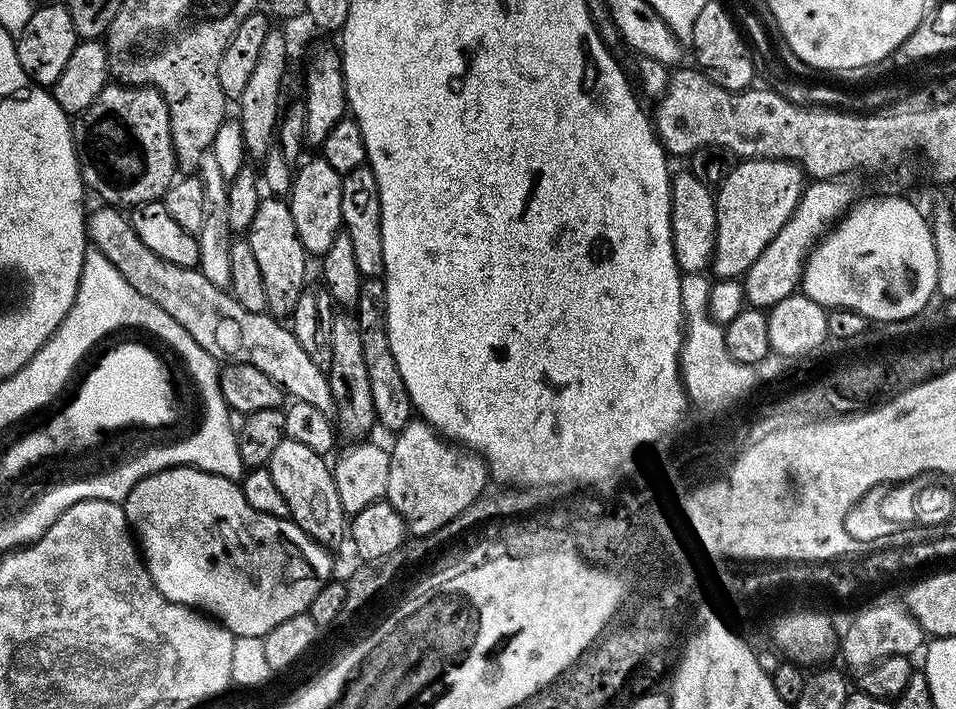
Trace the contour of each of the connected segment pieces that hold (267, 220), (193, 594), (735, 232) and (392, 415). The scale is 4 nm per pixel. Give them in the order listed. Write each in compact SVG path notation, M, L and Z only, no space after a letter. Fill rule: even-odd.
M274 195L261 199L246 238L250 242L250 250L254 253L254 259L258 262L262 273L268 315L277 318L291 317L294 306L298 306L298 298L302 298L309 283L310 257L302 246L302 238L298 238L298 229L294 226L294 214L290 214L287 199Z
M167 468L165 472L156 472L153 476L140 480L138 486L134 486L134 490L130 490L130 494L122 503L129 525L134 529L135 535L142 545L144 562L148 565L148 573L154 586L158 586L160 593L170 602L184 604L187 608L195 608L201 613L207 614L211 619L223 624L235 637L264 637L267 632L274 630L274 626L278 626L278 622L286 622L286 618L294 618L300 612L307 612L314 594L318 594L318 590L322 590L322 586L333 579L332 556L328 553L331 551L325 545L319 544L317 540L306 535L290 518L271 516L254 510L250 506L250 502L246 502L237 481L215 476L202 471L201 468Z
M741 159L715 193L716 241L712 251L711 275L717 281L740 280L750 266L754 266L758 254L770 246L778 230L786 226L805 187L804 171L793 161Z
M369 276L361 283L354 315L358 322L358 330L362 334L362 358L366 358L366 374L370 377L370 395L374 397L377 425L381 429L384 427L389 434L398 433L414 419L414 409L410 390L406 390L406 382L402 382L402 373L398 370L394 350L390 350L388 303L381 277Z

